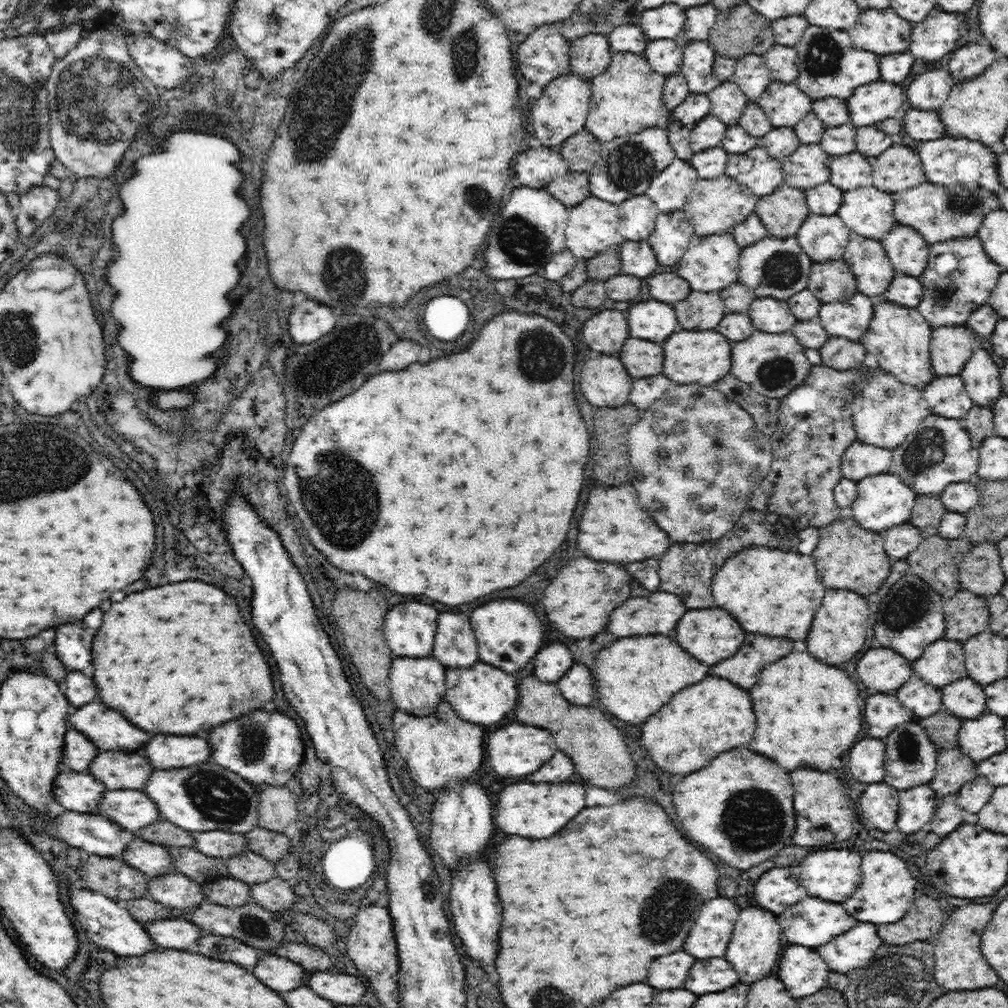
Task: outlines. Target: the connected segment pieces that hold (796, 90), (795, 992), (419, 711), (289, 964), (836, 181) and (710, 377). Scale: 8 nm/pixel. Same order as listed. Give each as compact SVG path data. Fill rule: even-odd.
M780 80L773 81L756 102L776 128L793 128L812 111L813 104L796 82L785 84Z
M797 944L785 945L780 958L778 976L794 998L810 996L816 994L820 988L824 988L828 972L830 970L826 962L816 950Z
M394 656L389 670L391 699L396 703L398 709L412 715L426 716L433 713L438 708L438 704L445 699L446 671L447 667L433 656L422 659Z
M266 953L254 968L254 976L276 992L288 992L298 988L300 984L306 984L304 972L301 964L286 957Z
M854 151L833 157L830 164L830 181L843 192L873 184L872 159Z
M714 330L708 332L674 332L664 344L664 374L676 383L713 386L730 373L730 342Z

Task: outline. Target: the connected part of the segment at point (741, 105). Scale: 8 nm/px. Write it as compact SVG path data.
M730 80L721 83L707 96L711 105L709 115L720 119L728 127L738 123L738 118L750 103L744 92Z

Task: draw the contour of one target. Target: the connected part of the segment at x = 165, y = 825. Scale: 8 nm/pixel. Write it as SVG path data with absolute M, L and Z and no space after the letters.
M156 820L148 826L133 832L135 836L146 842L161 844L165 847L192 847L194 845L194 834L186 829L166 820Z

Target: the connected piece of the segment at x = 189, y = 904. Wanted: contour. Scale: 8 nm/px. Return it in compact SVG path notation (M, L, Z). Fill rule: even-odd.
M181 872L148 878L147 896L174 910L192 910L204 902L200 884Z

